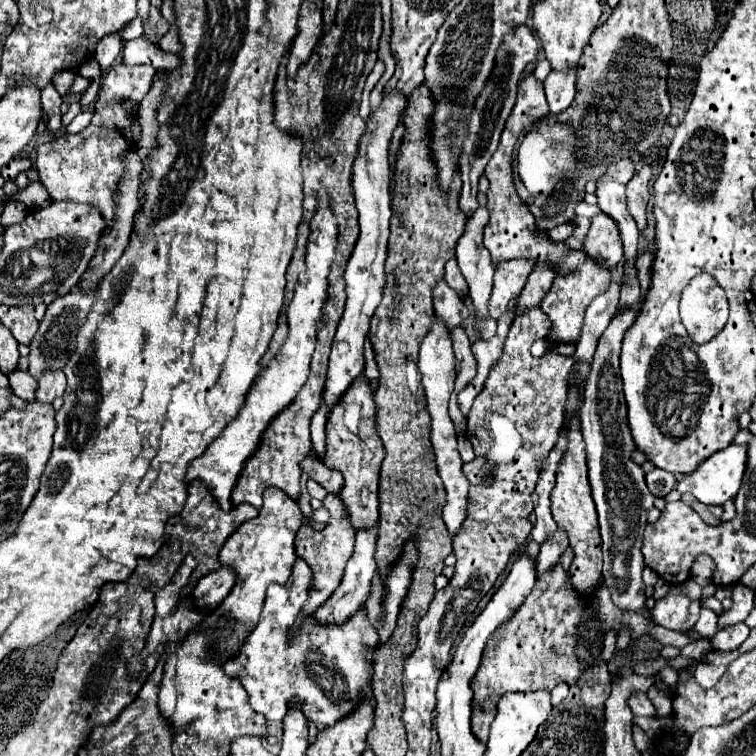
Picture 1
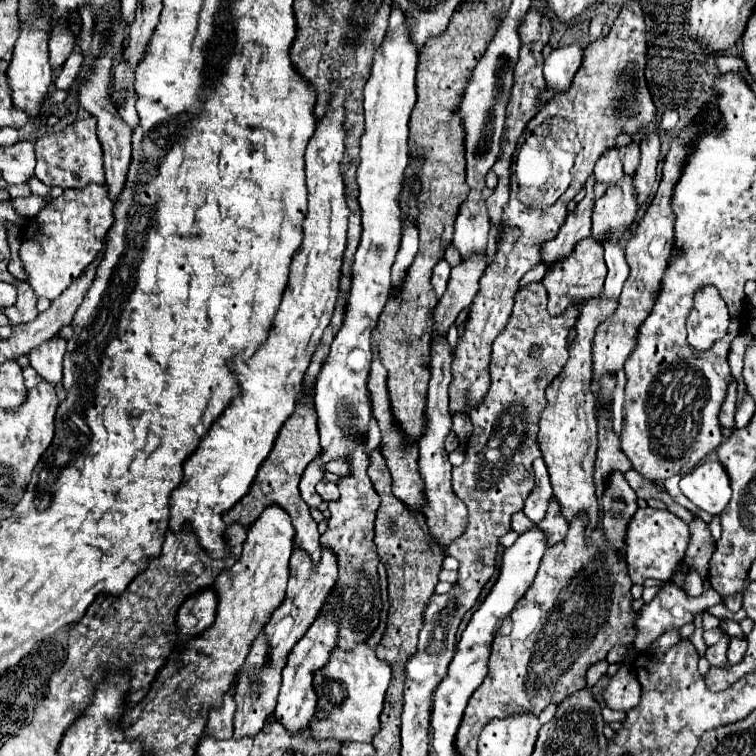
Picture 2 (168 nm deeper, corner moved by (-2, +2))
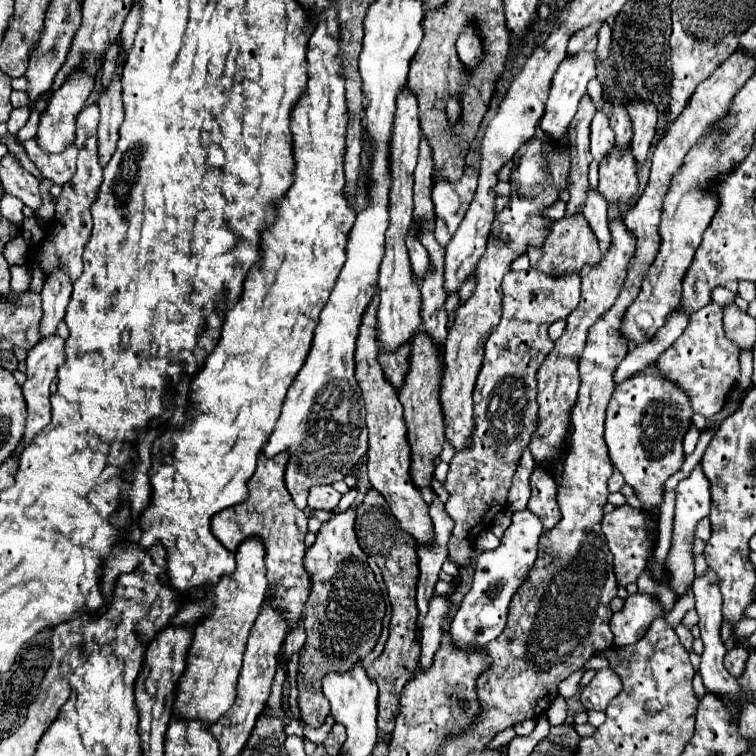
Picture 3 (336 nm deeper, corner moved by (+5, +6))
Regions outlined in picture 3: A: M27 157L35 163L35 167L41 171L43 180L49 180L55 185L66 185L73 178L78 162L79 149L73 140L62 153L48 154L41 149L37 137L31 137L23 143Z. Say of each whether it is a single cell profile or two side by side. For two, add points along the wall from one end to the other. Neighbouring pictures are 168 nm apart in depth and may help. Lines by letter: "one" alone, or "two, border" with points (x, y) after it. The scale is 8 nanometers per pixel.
A: one

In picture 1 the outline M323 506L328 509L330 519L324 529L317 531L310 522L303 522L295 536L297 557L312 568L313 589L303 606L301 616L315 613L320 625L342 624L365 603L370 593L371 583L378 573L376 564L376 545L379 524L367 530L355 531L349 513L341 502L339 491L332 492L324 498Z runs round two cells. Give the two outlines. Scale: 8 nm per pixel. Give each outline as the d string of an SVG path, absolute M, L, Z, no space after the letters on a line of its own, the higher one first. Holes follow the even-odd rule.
M339 491L332 492L324 498L323 506L328 509L330 519L324 529L317 531L310 522L303 522L295 536L295 548L297 557L300 557L312 568L313 589L309 590L309 598L303 606L301 616L315 613L321 604L328 600L334 590L339 587L344 575L347 561L352 556L355 545L356 532L345 505L341 502Z
M378 523L375 526L368 527L367 530L356 532L354 550L352 556L347 561L347 567L345 567L339 587L334 590L328 600L321 604L321 607L317 608L315 612L317 622L320 625L345 623L365 603L371 591L372 580L376 573L378 573L378 564L376 564L375 558L378 532Z

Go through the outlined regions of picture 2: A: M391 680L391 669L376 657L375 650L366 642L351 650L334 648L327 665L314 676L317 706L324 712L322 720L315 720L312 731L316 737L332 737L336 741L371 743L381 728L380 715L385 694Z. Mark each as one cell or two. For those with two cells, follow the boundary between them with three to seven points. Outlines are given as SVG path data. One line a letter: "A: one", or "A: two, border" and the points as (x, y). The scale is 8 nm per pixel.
A: one

